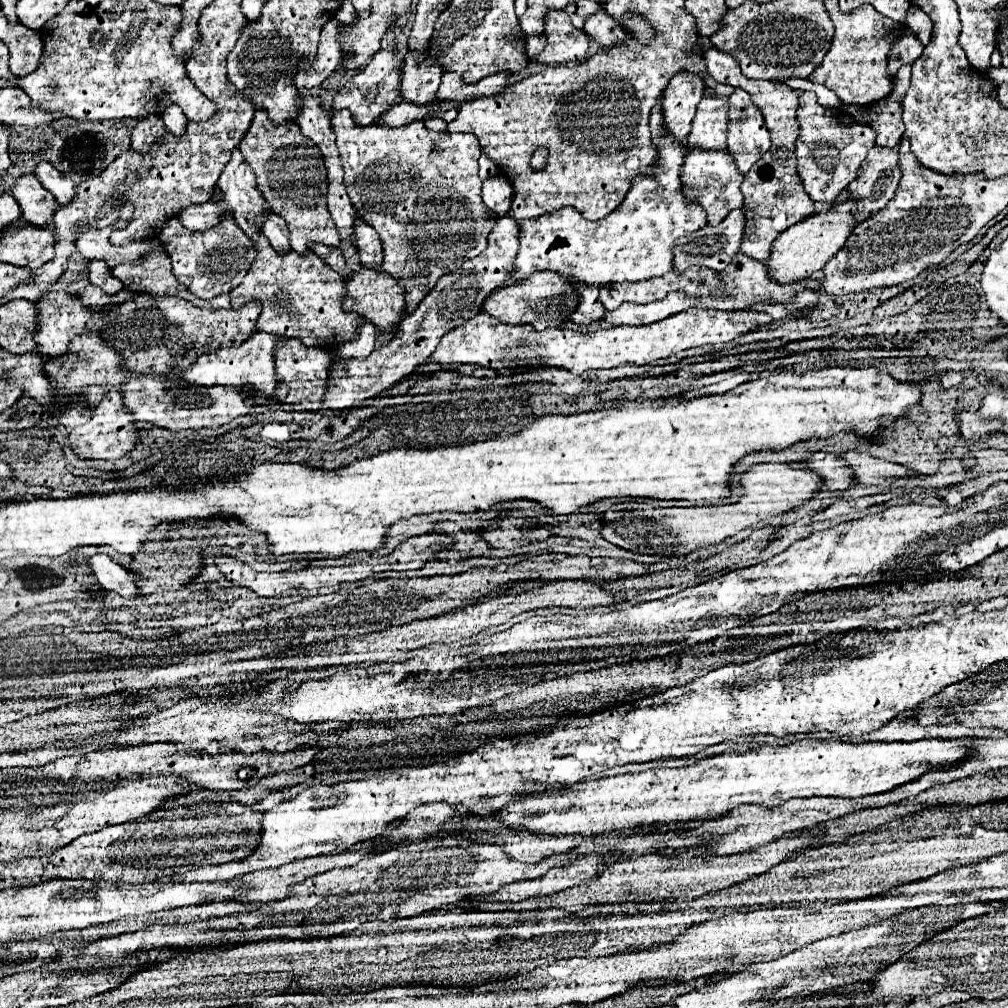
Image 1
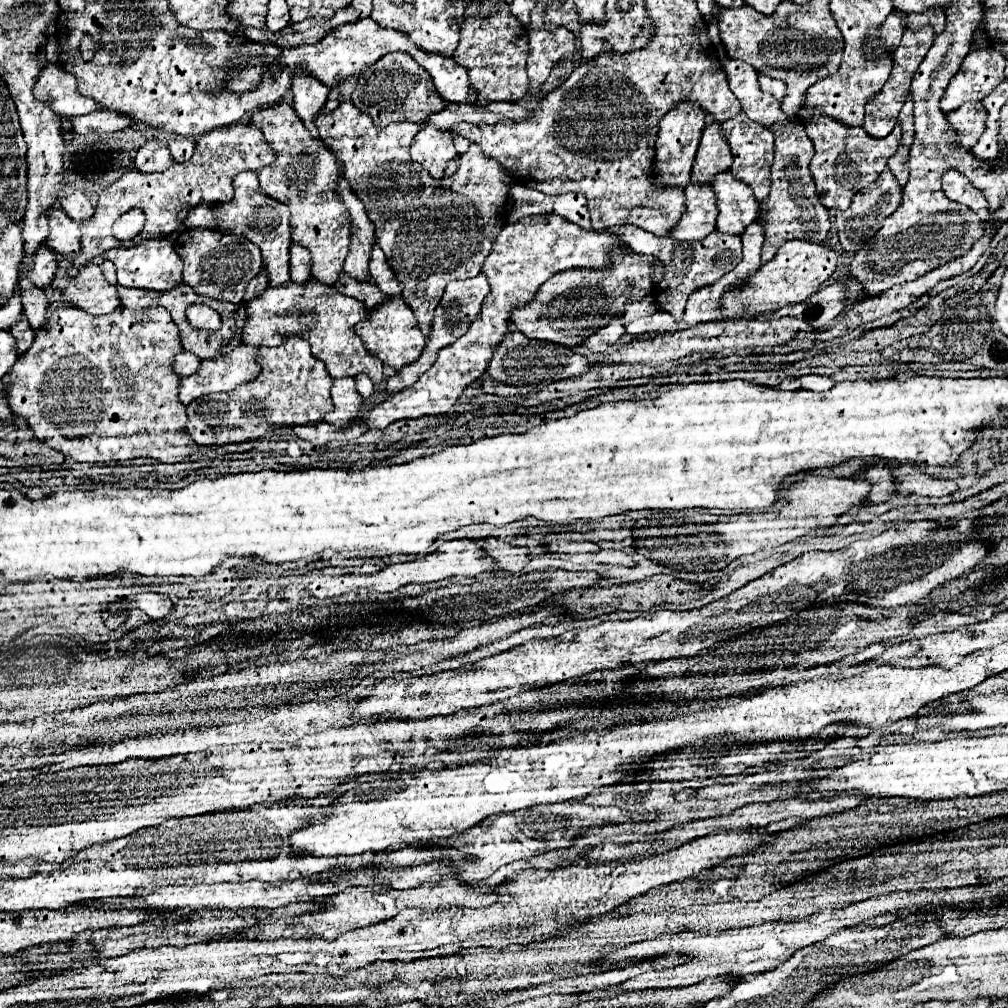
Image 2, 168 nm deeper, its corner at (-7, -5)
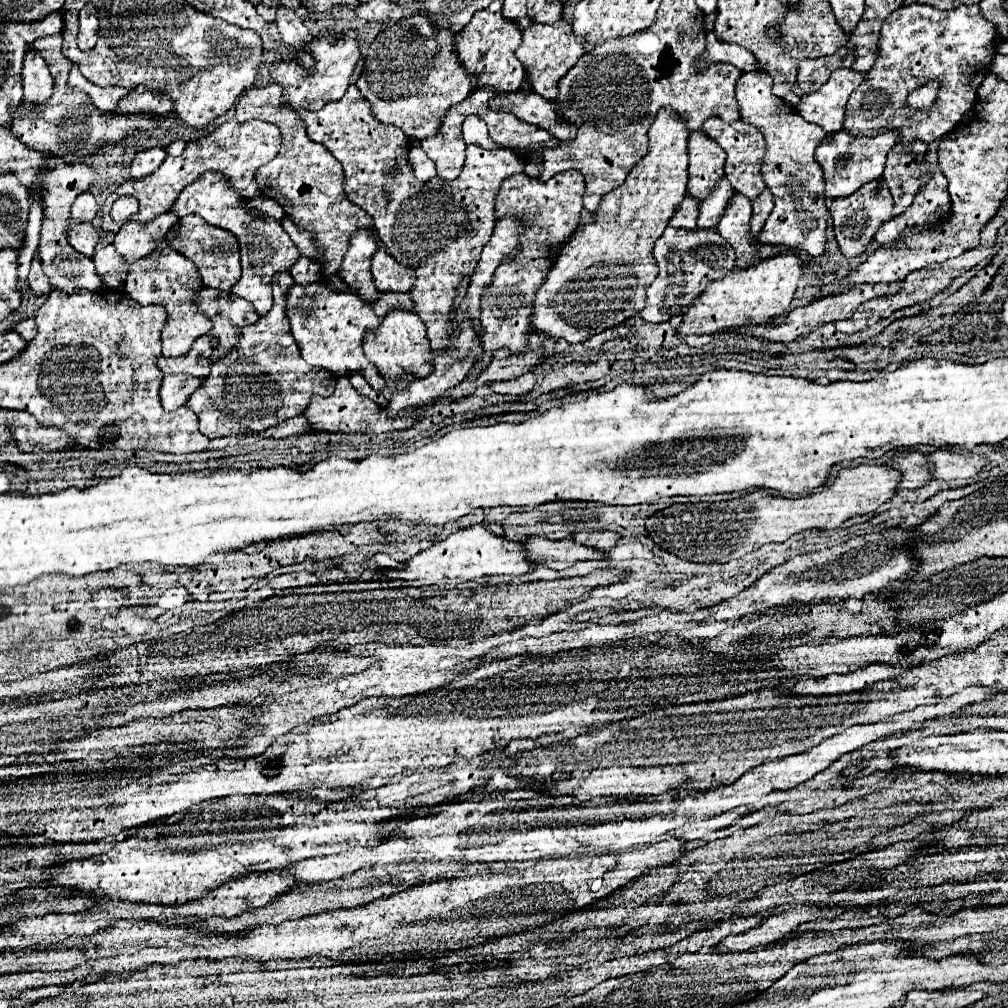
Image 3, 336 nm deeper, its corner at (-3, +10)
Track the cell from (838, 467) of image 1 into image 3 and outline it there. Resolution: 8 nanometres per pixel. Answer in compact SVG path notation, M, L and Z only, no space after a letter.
M918 451L900 453L898 457L892 459L892 463L902 473L900 489L920 489L934 479L930 461L926 459L924 453L918 453Z

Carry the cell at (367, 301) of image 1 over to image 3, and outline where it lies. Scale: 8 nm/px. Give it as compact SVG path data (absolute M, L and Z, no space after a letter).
M390 311L382 319L376 333L366 333L364 355L368 357L368 361L372 361L372 365L376 365L378 373L386 381L422 379L432 373L432 365L434 365L434 353L426 337L426 327L416 313L408 313L408 311Z

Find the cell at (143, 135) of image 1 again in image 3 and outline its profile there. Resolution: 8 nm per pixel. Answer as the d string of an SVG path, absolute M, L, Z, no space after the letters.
M154 147L154 149L146 149L146 151L136 153L134 161L130 165L132 177L134 179L148 177L150 173L154 173L154 169L158 169L158 165L162 165L164 159L166 159L166 151L162 147Z

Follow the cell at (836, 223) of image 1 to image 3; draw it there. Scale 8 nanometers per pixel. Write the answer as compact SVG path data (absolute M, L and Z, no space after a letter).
M796 251L780 253L772 259L758 261L748 269L732 269L724 279L710 283L700 297L684 313L678 335L716 335L726 329L740 329L744 325L766 325L786 313L794 299L796 285L802 277L804 265Z

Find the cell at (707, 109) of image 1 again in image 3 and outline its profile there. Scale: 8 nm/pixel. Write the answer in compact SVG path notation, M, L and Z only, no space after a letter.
M696 131L688 141L688 157L688 193L696 201L702 201L702 197L706 197L724 175L726 153L716 141L706 137L702 131Z

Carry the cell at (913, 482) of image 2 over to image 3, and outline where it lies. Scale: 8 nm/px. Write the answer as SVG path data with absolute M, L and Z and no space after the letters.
M934 451L926 455L930 463L934 463L934 479L950 481L950 479L968 479L978 475L988 459L984 455L960 455L954 451Z

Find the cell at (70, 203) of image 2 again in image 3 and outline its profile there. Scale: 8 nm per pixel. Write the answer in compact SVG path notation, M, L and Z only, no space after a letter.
M90 193L78 195L78 199L72 205L72 219L78 223L86 223L86 221L92 221L96 217L96 213L98 213L96 199Z

